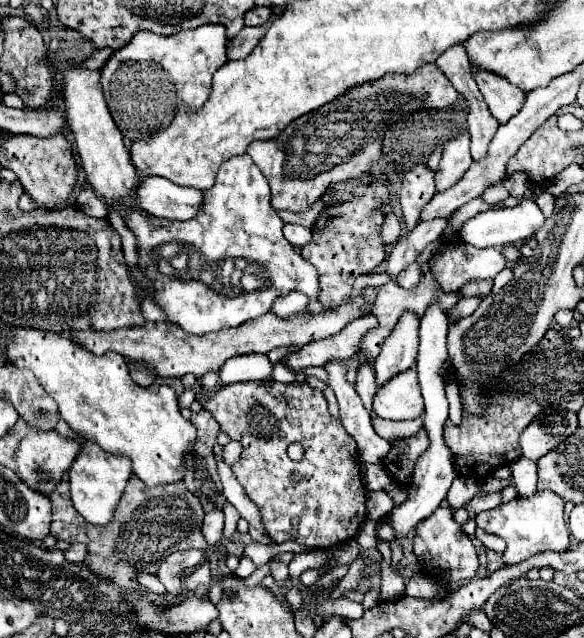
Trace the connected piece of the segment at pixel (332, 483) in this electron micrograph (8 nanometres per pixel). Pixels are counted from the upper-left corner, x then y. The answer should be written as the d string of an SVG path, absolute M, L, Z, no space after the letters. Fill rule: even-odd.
M239 382L217 388L211 392L203 408L213 414L221 430L231 438L241 442L243 452L233 472L243 484L247 496L259 506L263 514L263 524L273 542L283 544L291 540L291 518L299 516L299 536L297 542L309 548L331 548L357 534L361 522L365 520L365 488L361 482L361 462L357 458L357 444L345 432L341 420L335 420L327 410L327 400L323 392L311 388L307 382L301 384L281 384L281 382ZM291 442L301 442L305 456L301 462L291 462L287 456L287 446ZM299 472L303 478L299 484L291 482L291 474Z

